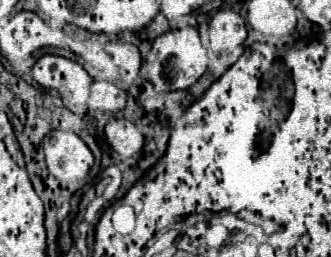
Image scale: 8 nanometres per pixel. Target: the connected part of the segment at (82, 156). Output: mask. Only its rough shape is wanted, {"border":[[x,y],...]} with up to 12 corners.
{"border":[[69,130],[43,140],[57,180],[81,180],[93,164],[87,144]]}

